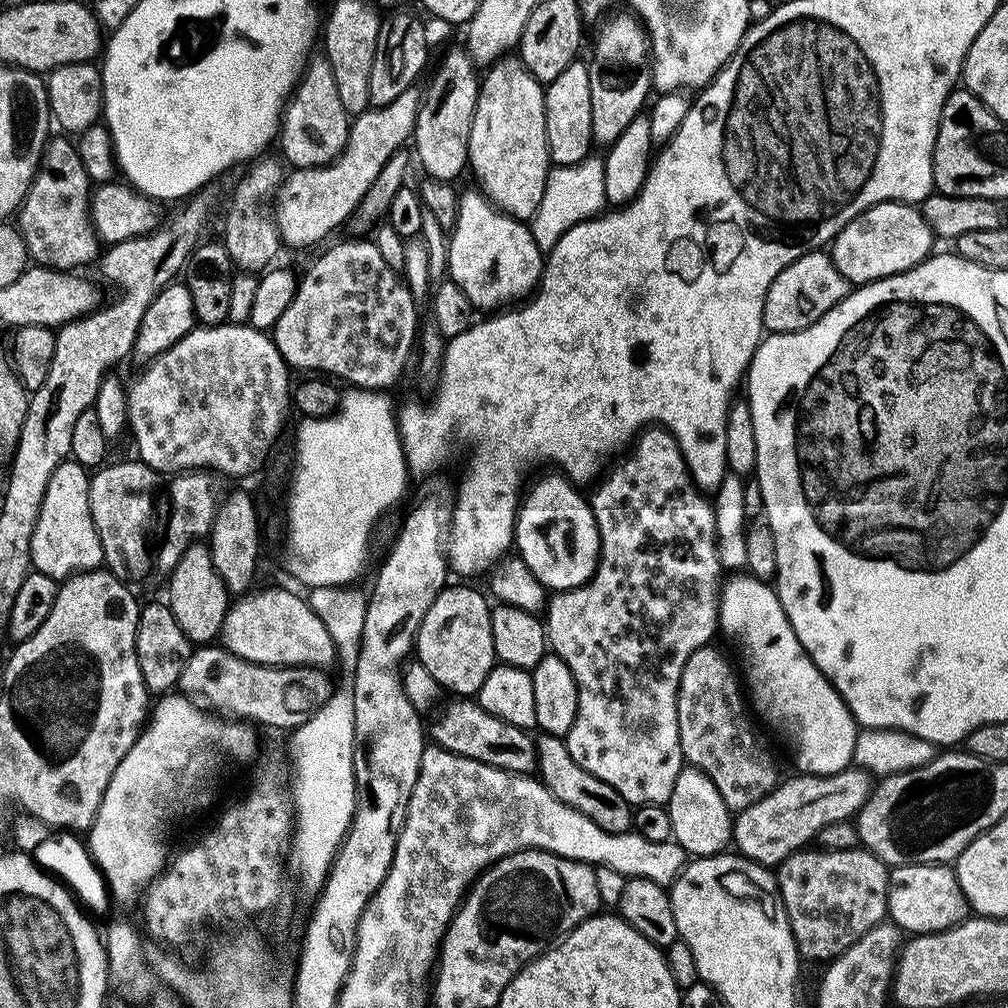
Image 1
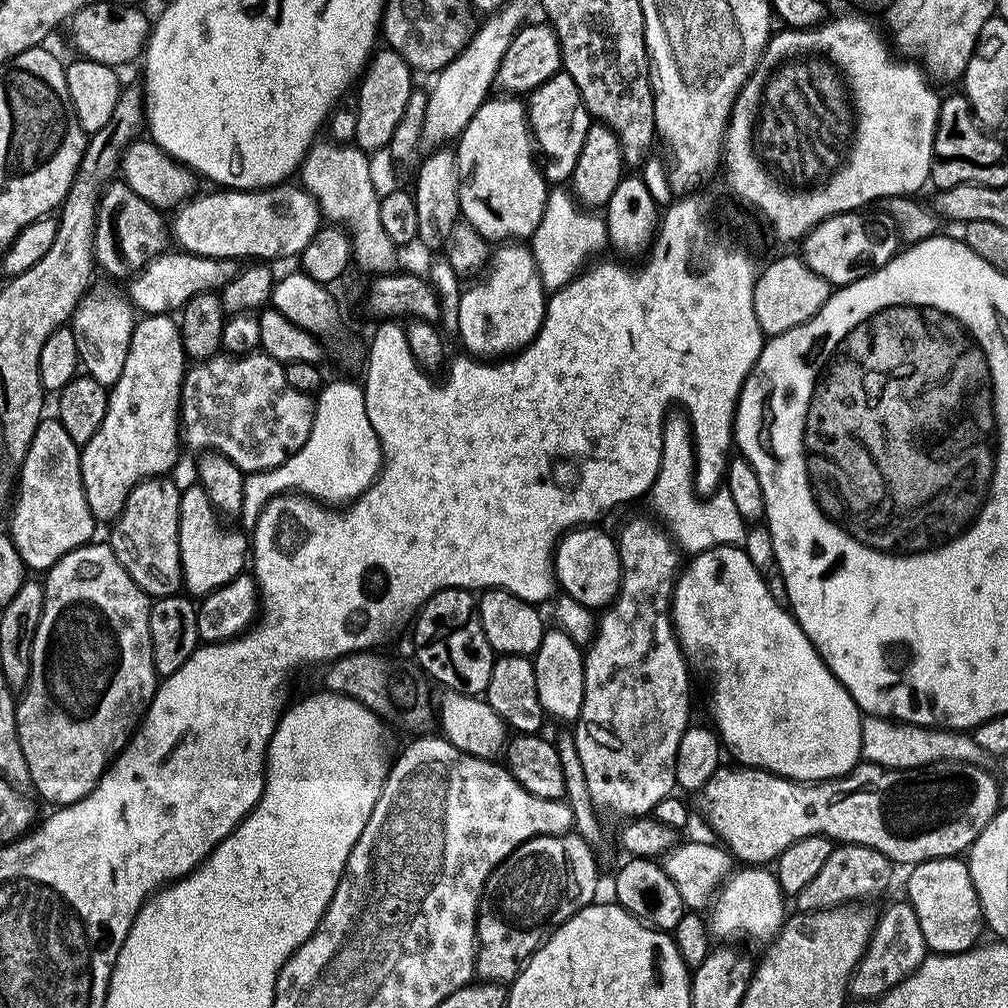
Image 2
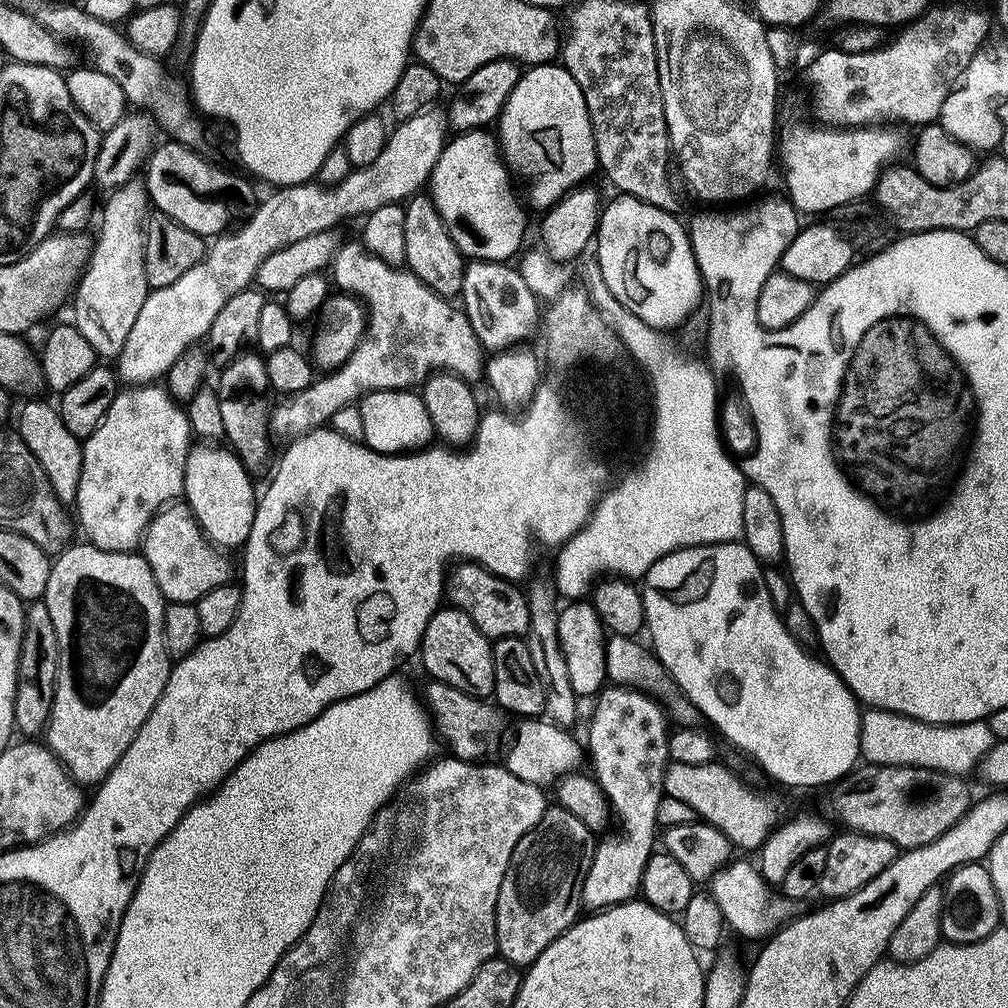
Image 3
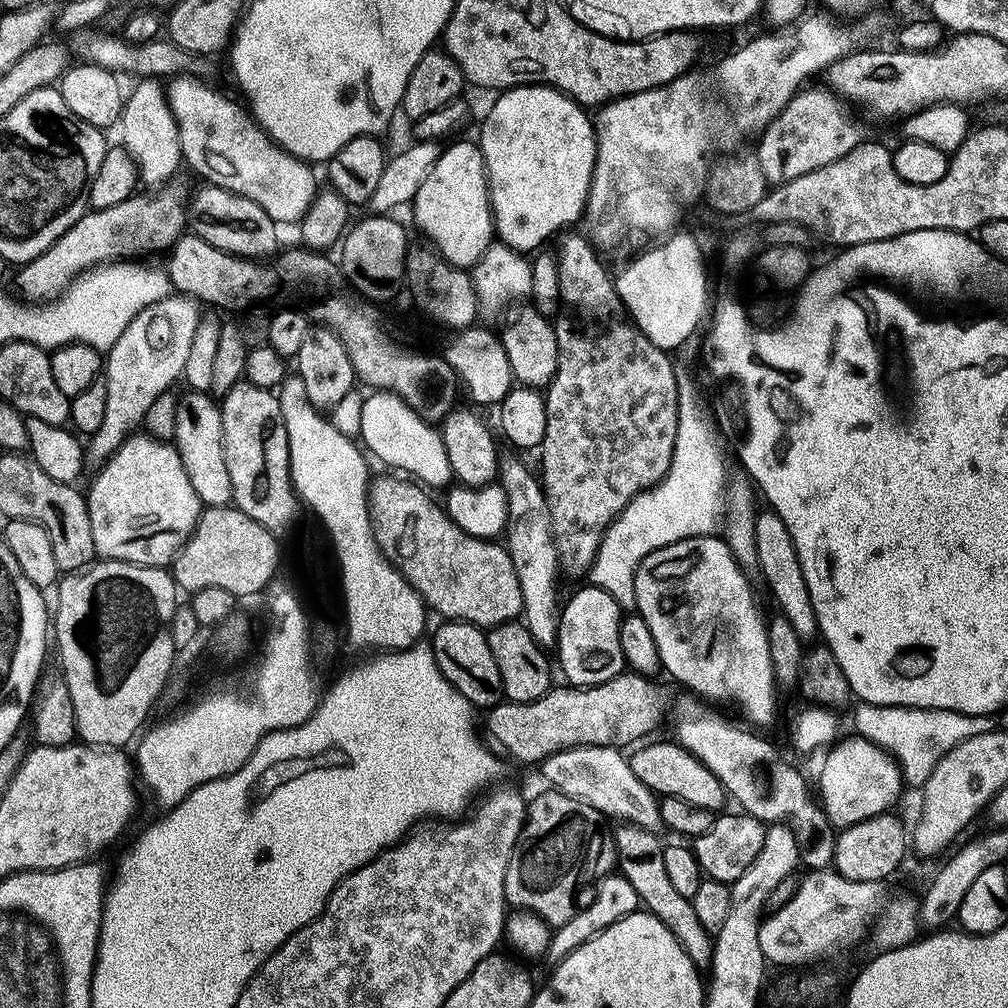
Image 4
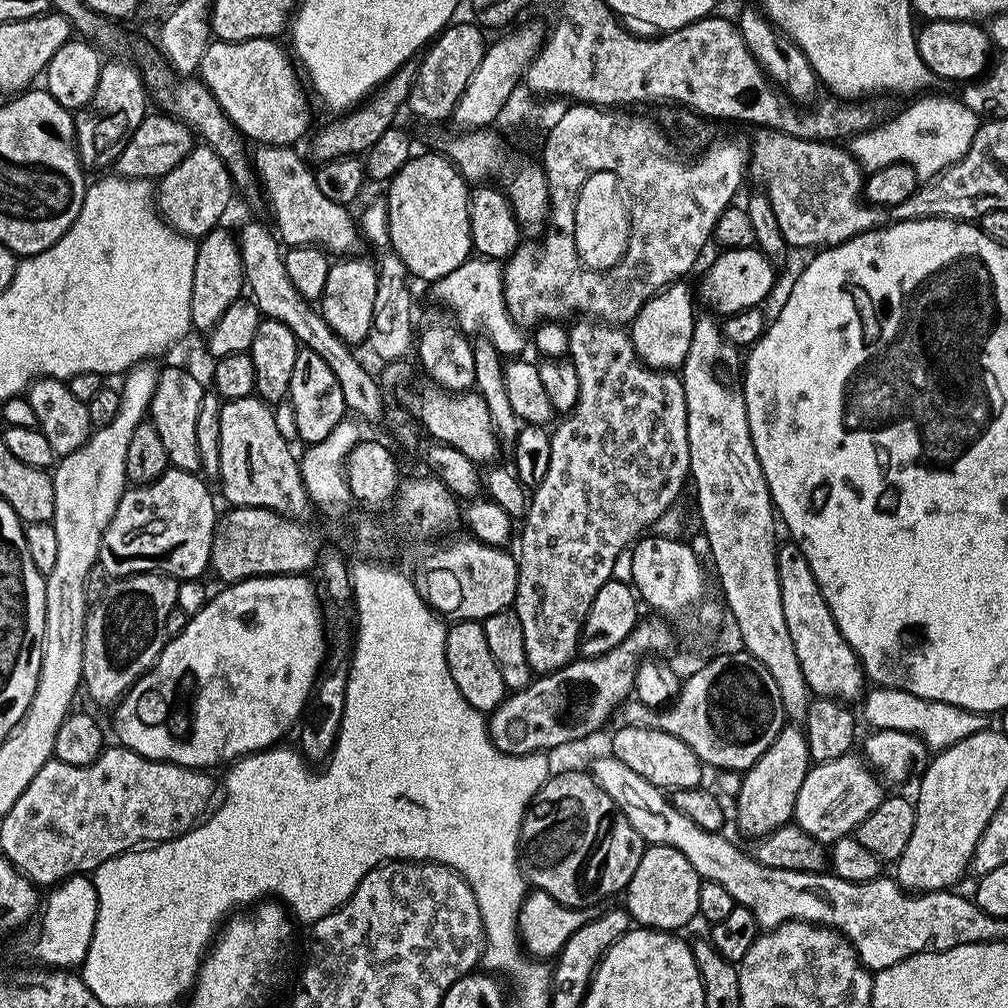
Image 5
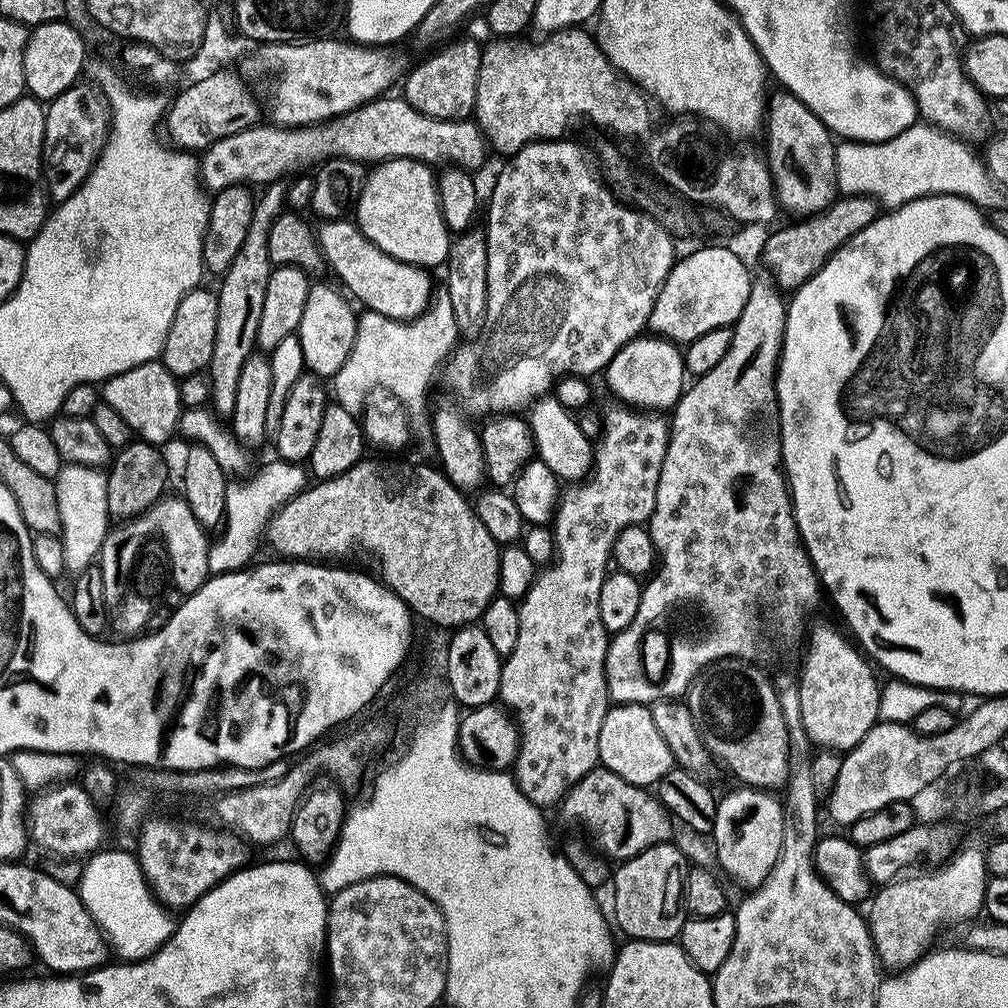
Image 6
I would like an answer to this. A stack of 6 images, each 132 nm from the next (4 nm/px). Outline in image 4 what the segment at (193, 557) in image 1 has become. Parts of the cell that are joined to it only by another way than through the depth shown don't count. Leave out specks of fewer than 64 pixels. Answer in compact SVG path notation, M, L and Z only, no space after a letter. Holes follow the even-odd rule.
M188 390L185 393L180 396L174 446L182 458L182 466L186 466L190 486L194 486L201 505L209 508L225 507L232 499L232 487L230 474L226 474L220 404L206 392Z

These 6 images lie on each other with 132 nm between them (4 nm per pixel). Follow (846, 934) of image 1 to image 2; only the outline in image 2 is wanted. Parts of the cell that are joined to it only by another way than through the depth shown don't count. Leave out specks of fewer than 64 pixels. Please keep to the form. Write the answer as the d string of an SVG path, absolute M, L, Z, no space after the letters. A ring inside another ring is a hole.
M855 846L833 847L826 866L794 898L795 907L802 912L819 912L824 908L840 908L843 904L871 901L871 896L884 892L892 880L894 865L873 848Z

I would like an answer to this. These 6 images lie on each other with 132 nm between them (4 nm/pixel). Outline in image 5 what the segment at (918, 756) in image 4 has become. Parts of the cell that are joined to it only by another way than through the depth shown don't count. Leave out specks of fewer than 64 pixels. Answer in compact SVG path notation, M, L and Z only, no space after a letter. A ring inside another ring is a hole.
M876 686L871 690L865 691L862 696L862 701L864 700L862 720L863 723L865 720L869 724L867 726L869 729L906 730L918 737L928 750L943 750L954 746L954 742L962 738L970 738L970 734L985 731L985 717L979 712L971 712L946 702L918 698L918 694L910 694L901 688Z

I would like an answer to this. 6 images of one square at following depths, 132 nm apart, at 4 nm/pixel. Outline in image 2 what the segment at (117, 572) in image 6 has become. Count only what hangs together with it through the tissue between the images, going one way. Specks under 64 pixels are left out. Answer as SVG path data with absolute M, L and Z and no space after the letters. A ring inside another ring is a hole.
M168 314L145 315L137 319L133 337L130 338L126 364L108 394L106 418L102 418L98 434L94 434L94 438L90 438L90 442L86 442L80 448L82 486L86 502L89 503L89 508L97 521L115 521L124 509L130 490L134 490L138 482L173 471L171 468L175 466L181 452L178 447L178 397L185 371L186 357L179 323Z

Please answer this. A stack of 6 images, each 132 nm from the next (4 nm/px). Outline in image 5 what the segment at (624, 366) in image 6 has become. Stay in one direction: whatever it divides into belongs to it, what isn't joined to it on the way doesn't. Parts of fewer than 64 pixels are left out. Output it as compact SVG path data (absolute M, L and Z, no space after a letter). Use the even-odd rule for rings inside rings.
M673 282L663 292L656 293L647 300L642 310L631 321L630 335L637 357L649 368L657 370L676 370L681 367L690 350L692 327L697 317L692 316L692 296L684 282Z

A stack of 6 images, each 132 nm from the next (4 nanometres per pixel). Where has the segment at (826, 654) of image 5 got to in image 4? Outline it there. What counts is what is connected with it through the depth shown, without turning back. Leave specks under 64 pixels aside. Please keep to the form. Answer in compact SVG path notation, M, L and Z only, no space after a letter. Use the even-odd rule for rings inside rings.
M760 510L754 522L754 546L756 547L756 568L762 579L768 583L772 596L776 599L776 608L786 618L790 618L790 626L801 638L816 636L816 615L810 602L810 594L806 590L806 578L802 578L802 566L798 562L798 550L794 550L794 538L790 538L790 530L786 530L786 522L778 518L771 510Z

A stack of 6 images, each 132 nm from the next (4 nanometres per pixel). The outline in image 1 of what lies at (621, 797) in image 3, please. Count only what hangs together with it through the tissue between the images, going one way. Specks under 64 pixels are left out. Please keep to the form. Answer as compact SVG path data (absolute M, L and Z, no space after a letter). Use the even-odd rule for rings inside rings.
M659 426L643 429L631 447L616 462L616 469L608 477L605 475L595 485L597 488L593 490L592 496L590 495L592 513L600 535L600 561L596 567L596 573L580 588L555 593L547 601L546 644L551 655L562 658L562 662L570 666L570 674L574 674L574 682L578 690L578 710L574 718L574 726L570 726L566 737L570 758L574 758L574 762L578 762L582 770L594 774L594 778L602 778L602 782L614 786L614 790L618 790L618 794L622 794L622 798L626 798L633 806L667 805L671 790L674 789L674 782L677 781L681 768L686 764L678 738L678 686L682 678L682 670L686 666L686 658L690 658L694 650L705 647L711 641L708 639L712 635L717 635L720 622L722 565L720 552L716 549L716 508L708 501L711 499L693 482L691 474L688 473L688 464L680 453L678 442L672 437L671 432Z

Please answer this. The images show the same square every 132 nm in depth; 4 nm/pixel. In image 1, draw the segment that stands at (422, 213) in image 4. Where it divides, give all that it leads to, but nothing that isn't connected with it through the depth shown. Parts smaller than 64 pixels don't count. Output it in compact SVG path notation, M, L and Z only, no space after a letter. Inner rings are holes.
M501 58L487 69L488 73L483 73L480 82L480 97L478 106L474 110L474 126L470 126L470 146L468 147L468 162L470 172L476 175L479 187L485 196L496 205L502 212L507 212L509 216L515 216L518 220L531 221L532 215L538 210L538 202L542 202L542 190L546 190L546 178L550 167L550 157L548 155L548 139L546 138L546 110L544 109L545 85L541 84L530 74L528 67L518 58Z

